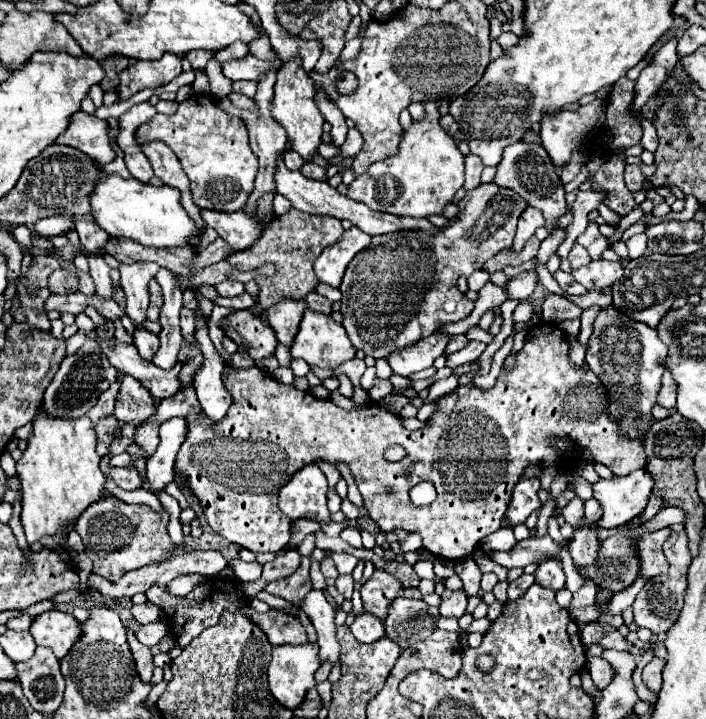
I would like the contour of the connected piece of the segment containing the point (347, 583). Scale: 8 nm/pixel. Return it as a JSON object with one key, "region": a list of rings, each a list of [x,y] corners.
{"region":[[[345,574],[345,576],[339,576],[339,578],[337,578],[337,584],[335,584],[335,586],[337,586],[337,590],[345,596],[345,600],[351,600],[353,584],[355,584],[355,582],[353,582],[353,578],[351,578],[349,574]]]}

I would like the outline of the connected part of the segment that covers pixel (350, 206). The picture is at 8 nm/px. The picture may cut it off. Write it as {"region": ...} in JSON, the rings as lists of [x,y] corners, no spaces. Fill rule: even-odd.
{"region":[[[279,156],[277,164],[275,164],[275,190],[279,194],[283,194],[293,208],[307,212],[307,214],[327,214],[339,220],[349,220],[353,222],[353,226],[361,228],[363,232],[367,232],[369,236],[377,236],[377,234],[389,234],[389,232],[399,232],[399,230],[425,230],[425,232],[437,232],[437,228],[425,218],[425,220],[417,220],[417,218],[409,218],[409,216],[391,216],[385,212],[373,212],[369,206],[349,200],[347,196],[339,194],[335,188],[331,188],[327,182],[319,182],[319,180],[309,180],[305,178],[301,172],[291,172],[287,170],[283,156]]]}

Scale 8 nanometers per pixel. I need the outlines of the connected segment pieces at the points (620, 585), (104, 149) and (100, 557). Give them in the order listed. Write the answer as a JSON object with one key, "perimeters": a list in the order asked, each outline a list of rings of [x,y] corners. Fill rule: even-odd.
{"perimeters":[[[[663,508],[649,522],[631,526],[631,528],[619,532],[619,534],[613,534],[613,536],[605,538],[601,542],[601,546],[599,546],[597,560],[591,566],[577,566],[579,574],[585,576],[585,578],[589,578],[591,582],[595,582],[597,588],[605,588],[605,590],[609,590],[613,594],[629,588],[639,578],[639,570],[641,570],[641,560],[639,560],[637,550],[633,548],[633,540],[641,538],[643,534],[649,534],[649,532],[655,532],[655,530],[661,530],[661,528],[669,528],[671,524],[677,524],[683,518],[685,518],[685,512],[681,512],[681,508]]],[[[81,110],[77,112],[77,116],[73,116],[73,120],[69,122],[69,128],[61,138],[57,138],[57,142],[85,152],[99,164],[109,164],[115,160],[117,154],[109,144],[107,130],[109,126],[105,120],[99,120],[97,116],[85,114]]],[[[103,498],[85,508],[75,520],[85,552],[93,560],[93,572],[117,580],[125,572],[173,556],[173,542],[167,534],[167,512],[155,512],[147,504],[125,504],[117,498]]]]}

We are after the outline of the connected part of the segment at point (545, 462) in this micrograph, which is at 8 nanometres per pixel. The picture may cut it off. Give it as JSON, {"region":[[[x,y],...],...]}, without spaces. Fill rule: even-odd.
{"region":[[[541,322],[527,332],[525,346],[517,352],[513,368],[501,372],[493,388],[481,390],[469,384],[441,396],[435,402],[437,410],[427,420],[427,426],[415,432],[405,430],[399,418],[385,410],[385,406],[369,404],[361,410],[345,412],[331,400],[319,400],[311,392],[299,392],[295,386],[281,384],[267,370],[257,366],[247,370],[227,366],[223,372],[223,382],[233,396],[227,416],[219,424],[213,424],[205,414],[187,416],[189,434],[177,454],[175,470],[187,480],[193,494],[197,494],[201,500],[209,526],[225,540],[251,552],[279,552],[289,542],[291,518],[279,510],[277,494],[281,486],[291,480],[297,468],[303,468],[317,458],[333,462],[343,460],[349,464],[363,496],[363,506],[367,508],[369,518],[379,524],[383,532],[391,532],[393,528],[419,532],[425,548],[437,558],[447,560],[459,560],[473,554],[475,546],[487,534],[501,528],[501,520],[511,502],[511,492],[527,466],[563,466],[563,470],[567,470],[571,460],[577,460],[577,456],[553,448],[551,440],[569,440],[581,456],[589,454],[593,462],[605,464],[615,476],[627,476],[639,468],[645,468],[645,452],[641,442],[625,436],[619,424],[609,416],[609,398],[601,380],[587,368],[575,368],[569,358],[567,336],[561,328],[547,322]],[[393,444],[399,444],[407,450],[407,458],[399,464],[391,464],[383,458],[385,448]],[[421,480],[433,482],[437,488],[437,500],[427,508],[411,506],[409,498],[409,490]]]}

